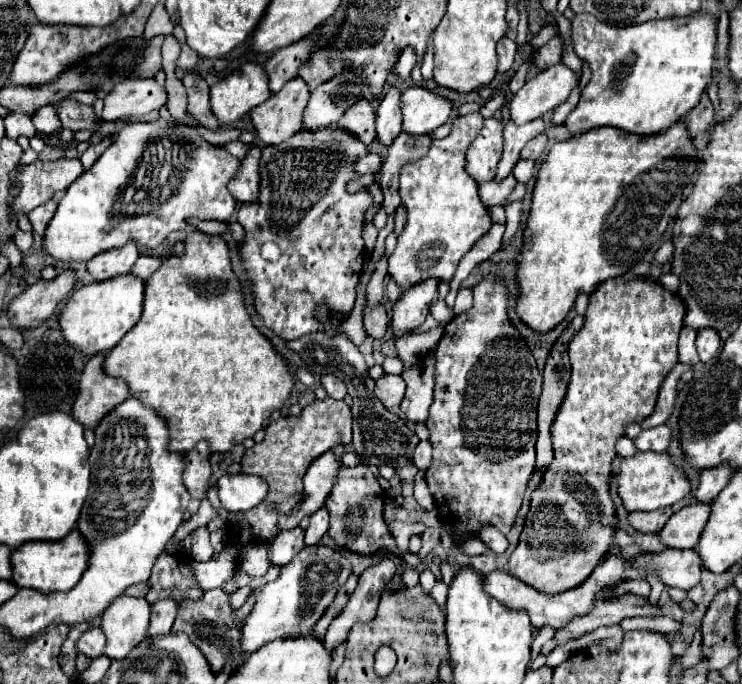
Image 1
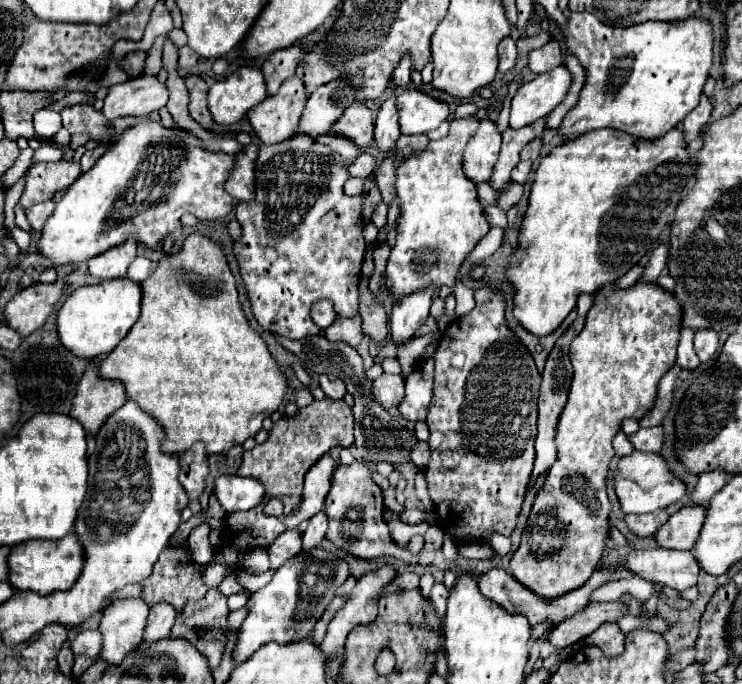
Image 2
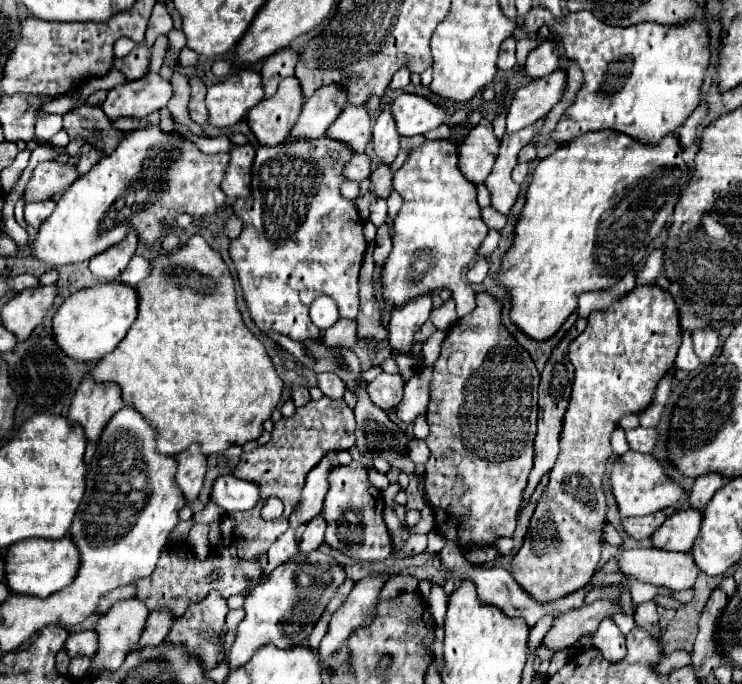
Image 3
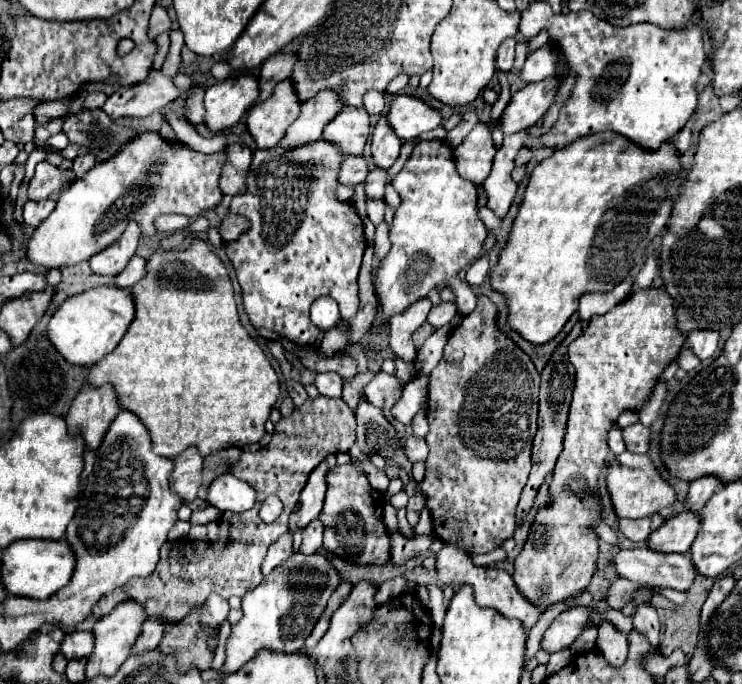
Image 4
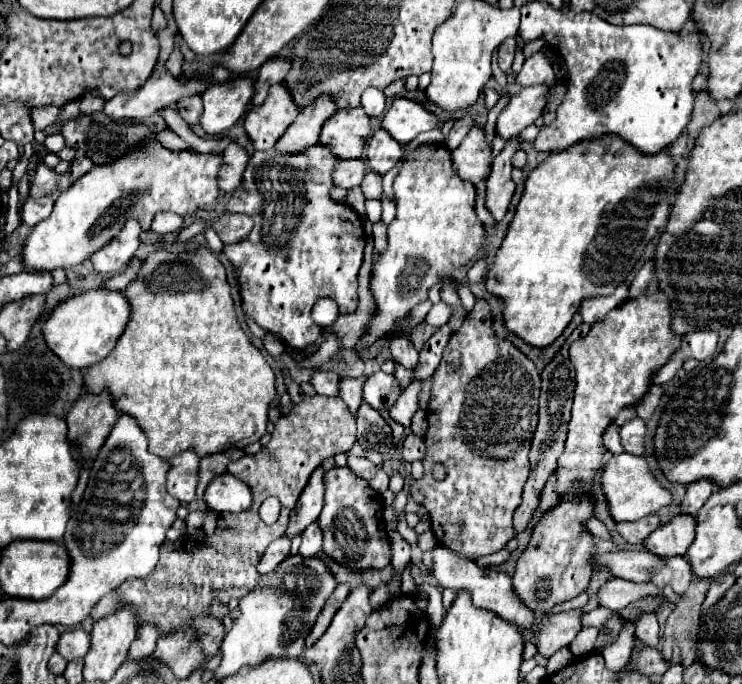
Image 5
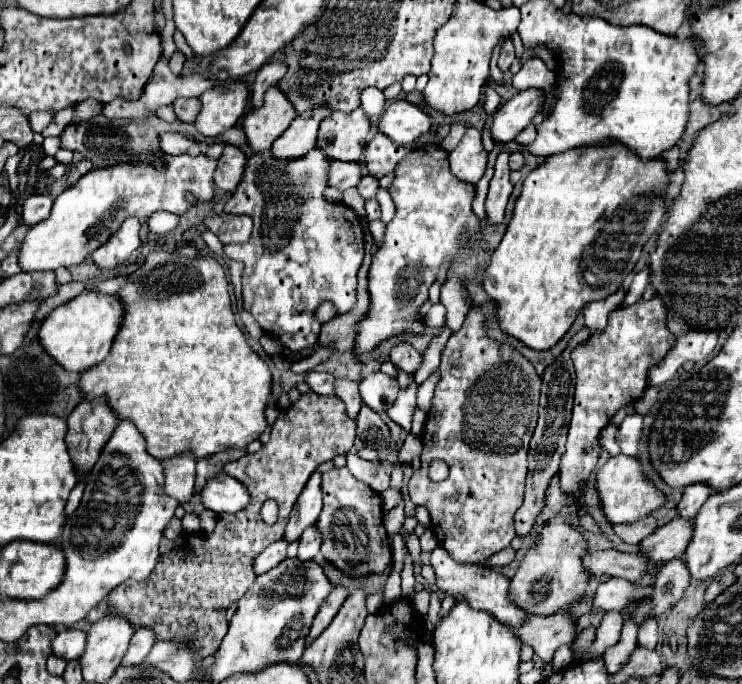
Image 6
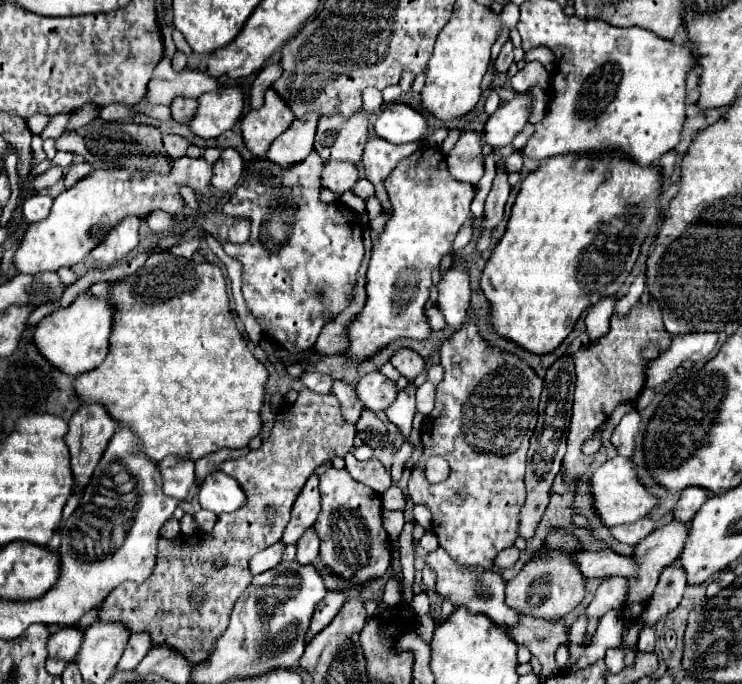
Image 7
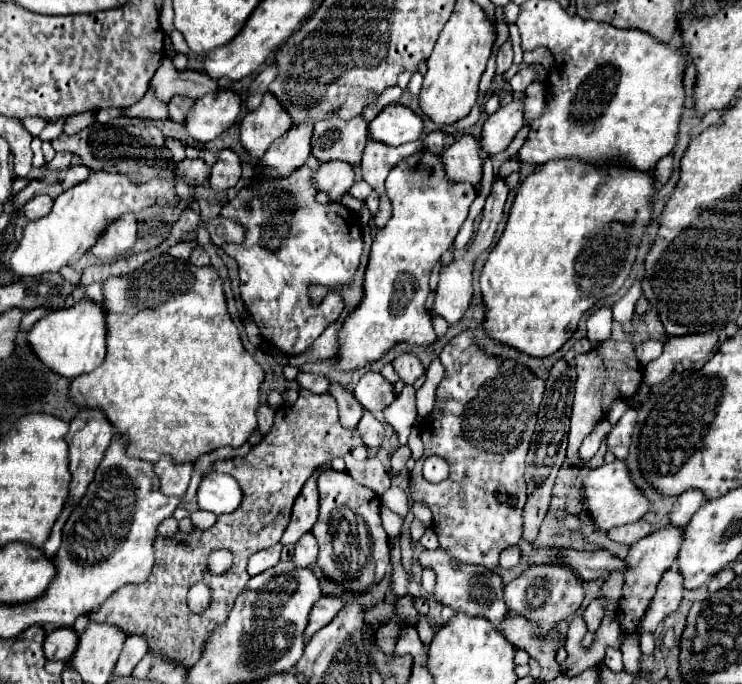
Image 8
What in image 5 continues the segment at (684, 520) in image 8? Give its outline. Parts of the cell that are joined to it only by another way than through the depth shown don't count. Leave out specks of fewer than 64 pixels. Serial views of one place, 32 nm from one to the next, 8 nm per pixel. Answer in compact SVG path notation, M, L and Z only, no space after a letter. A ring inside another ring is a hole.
M696 480L688 484L686 496L682 500L682 512L696 516L696 512L704 506L704 502L714 490L716 490L716 484L708 484L708 480Z

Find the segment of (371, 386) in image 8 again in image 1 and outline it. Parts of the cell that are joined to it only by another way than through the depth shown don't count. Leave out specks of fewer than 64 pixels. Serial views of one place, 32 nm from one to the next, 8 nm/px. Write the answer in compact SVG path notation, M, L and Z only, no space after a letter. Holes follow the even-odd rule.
M384 374L380 380L376 380L374 394L376 394L376 398L378 398L386 408L398 406L398 404L402 402L402 398L404 398L404 392L406 392L406 384L404 384L402 376Z

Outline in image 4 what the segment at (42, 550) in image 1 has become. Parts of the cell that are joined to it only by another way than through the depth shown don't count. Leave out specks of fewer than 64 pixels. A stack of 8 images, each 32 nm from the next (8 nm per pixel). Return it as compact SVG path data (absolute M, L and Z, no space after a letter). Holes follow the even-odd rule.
M18 540L2 552L2 584L14 596L48 598L72 580L76 554L68 540Z

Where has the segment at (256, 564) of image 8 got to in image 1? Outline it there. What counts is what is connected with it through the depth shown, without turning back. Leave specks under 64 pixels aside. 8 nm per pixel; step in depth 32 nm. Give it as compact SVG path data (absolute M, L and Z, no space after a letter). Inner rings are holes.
M294 528L294 530L286 530L280 532L276 536L276 540L272 540L272 562L274 564L288 564L302 548L304 548L304 530L302 528Z

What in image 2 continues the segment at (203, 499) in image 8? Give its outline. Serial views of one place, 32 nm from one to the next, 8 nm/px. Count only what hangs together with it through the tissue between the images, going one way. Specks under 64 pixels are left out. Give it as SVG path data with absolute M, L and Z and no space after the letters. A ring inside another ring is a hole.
M220 476L214 492L228 514L250 510L264 500L264 484L250 476Z

